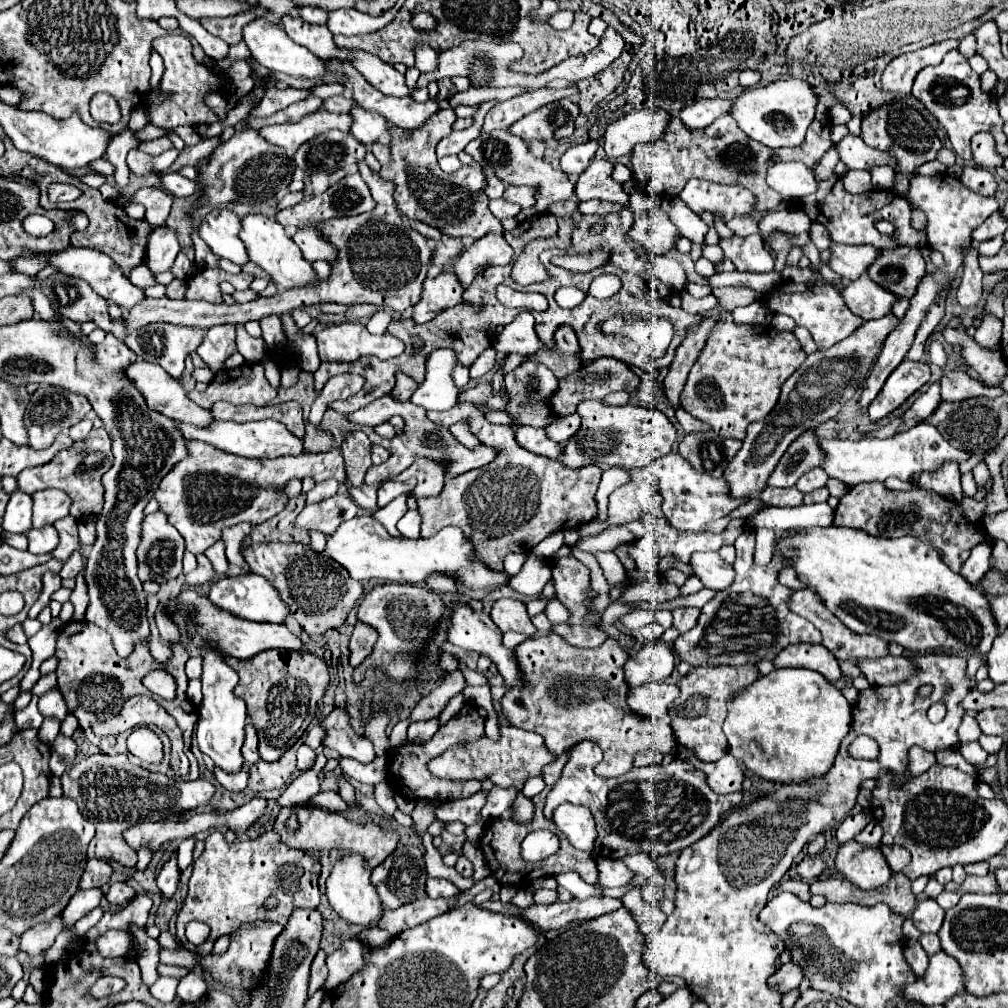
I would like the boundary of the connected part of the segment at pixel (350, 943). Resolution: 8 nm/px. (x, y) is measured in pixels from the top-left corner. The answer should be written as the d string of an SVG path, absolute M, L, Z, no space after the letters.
M346 940L338 950L334 950L328 958L328 980L324 984L324 990L338 988L344 984L354 972L360 972L364 968L364 946L358 944L358 940Z

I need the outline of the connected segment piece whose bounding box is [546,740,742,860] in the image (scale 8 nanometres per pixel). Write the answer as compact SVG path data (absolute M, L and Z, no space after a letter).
M582 740L568 764L562 770L560 780L546 798L546 818L552 818L552 810L564 802L590 808L596 820L598 840L594 854L620 860L628 854L672 854L688 848L716 828L722 818L742 804L742 792L720 796L708 782L706 774L694 770L688 764L668 762L646 768L632 768L620 778L604 780L594 774L594 766L602 762L602 750L590 740Z

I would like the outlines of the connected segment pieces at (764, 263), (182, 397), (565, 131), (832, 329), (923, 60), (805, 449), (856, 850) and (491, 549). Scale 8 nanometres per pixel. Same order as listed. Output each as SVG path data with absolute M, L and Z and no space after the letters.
M758 234L750 236L732 236L720 240L722 252L726 258L734 258L732 262L738 266L738 270L746 272L772 272L774 269L774 258L766 250L764 240Z
M134 362L126 374L136 382L152 410L158 410L176 422L188 422L200 428L206 428L206 424L214 420L210 410L194 404L162 366L150 362Z
M562 98L558 102L550 102L536 112L514 122L508 130L514 136L520 136L524 142L544 142L550 138L566 138L574 132L574 120L578 118L578 104Z
M784 284L784 286L778 286L776 290L772 290L764 298L764 302L766 302L766 306L770 308L772 314L786 314L786 316L794 318L798 326L806 328L812 334L818 350L826 350L832 344L848 338L862 324L862 318L852 314L846 308L846 304L842 304L842 296L830 286Z
M944 40L928 48L920 48L920 52L914 52L914 54L908 52L908 54L896 56L882 74L882 90L888 90L900 96L910 96L914 76L930 64L940 64L946 52L950 52L956 46L958 46L958 40Z
M804 432L790 446L788 452L780 458L776 470L768 478L768 486L794 486L796 480L810 472L816 466L822 466L822 450L818 448L816 432Z
M850 840L840 846L836 856L836 870L862 890L874 890L888 884L892 872L880 848L870 848Z
M462 404L446 412L428 412L428 418L444 428L466 422L470 432L482 444L494 448L498 456L478 470L470 470L466 482L464 476L448 478L440 496L418 500L418 512L422 516L420 536L434 536L444 526L458 526L474 542L476 556L490 564L490 568L502 570L502 558L508 552L528 554L550 532L574 528L596 516L594 494L602 476L600 466L592 464L572 470L562 466L560 460L536 456L516 444L510 426L488 422L472 404Z

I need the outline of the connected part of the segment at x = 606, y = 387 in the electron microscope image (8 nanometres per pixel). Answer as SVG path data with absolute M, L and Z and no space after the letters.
M598 358L598 360L592 360L590 364L578 368L576 372L568 374L566 378L562 378L558 384L558 390L548 398L548 406L550 406L552 414L568 416L568 414L576 412L576 406L582 400L588 400L588 398L604 400L604 396L608 396L612 392L620 392L620 390L634 392L634 390L638 390L638 386L640 386L640 378L624 362L620 362L616 358Z

